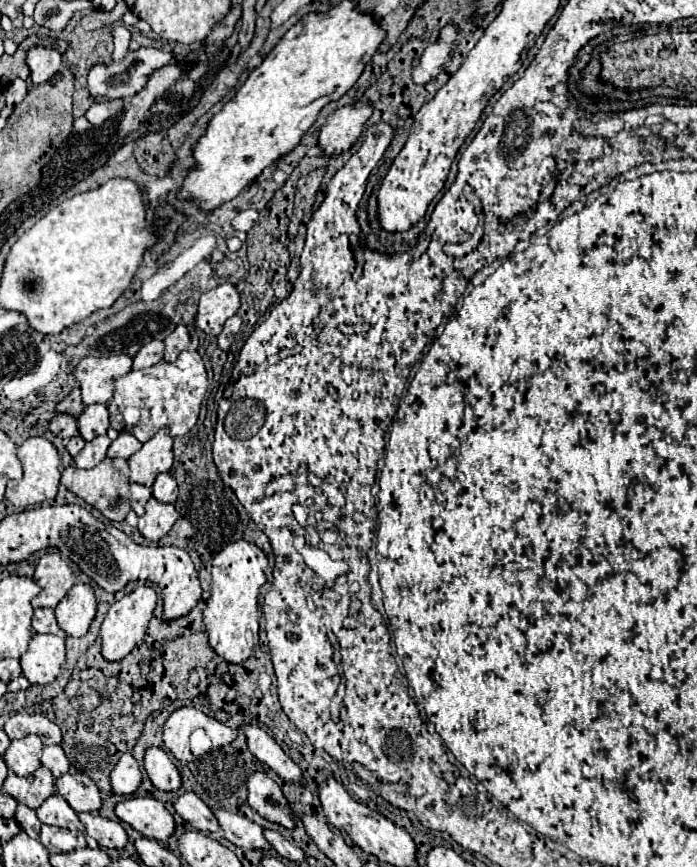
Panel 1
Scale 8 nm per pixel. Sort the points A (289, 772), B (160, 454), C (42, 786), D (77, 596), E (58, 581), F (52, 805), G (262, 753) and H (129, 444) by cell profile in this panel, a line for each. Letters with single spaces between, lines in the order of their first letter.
A G
B
C
D
E
F
H

